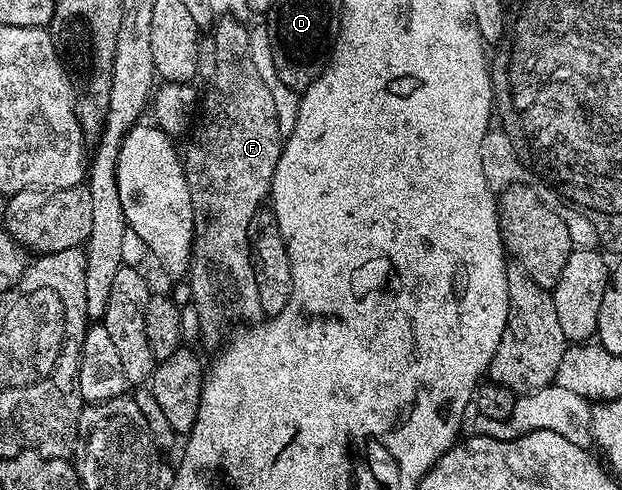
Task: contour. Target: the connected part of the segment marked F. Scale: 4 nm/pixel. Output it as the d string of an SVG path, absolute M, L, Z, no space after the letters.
M234 17L219 18L212 28L212 38L216 45L216 73L212 80L214 88L207 93L203 103L201 100L200 114L193 128L194 136L190 139L190 148L184 151L184 164L191 191L192 213L195 214L188 272L190 299L198 314L198 327L202 330L203 341L208 346L217 348L235 325L263 318L260 293L256 290L254 261L250 253L250 222L259 207L267 202L272 177L276 173L276 161L280 161L284 146L284 137L276 121L276 105L272 102L272 93L268 93L268 85L260 81L260 73L256 73L256 65L252 65L247 24L242 24L242 21Z

